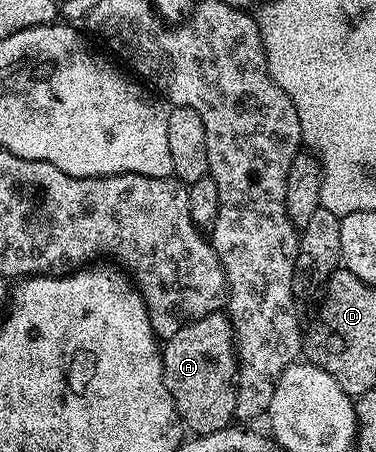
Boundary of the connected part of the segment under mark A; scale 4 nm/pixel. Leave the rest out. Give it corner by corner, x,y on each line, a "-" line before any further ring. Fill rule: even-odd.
227,314
207,315
180,327
163,344
164,384
180,414
180,422
196,435
214,433
236,419
236,353

